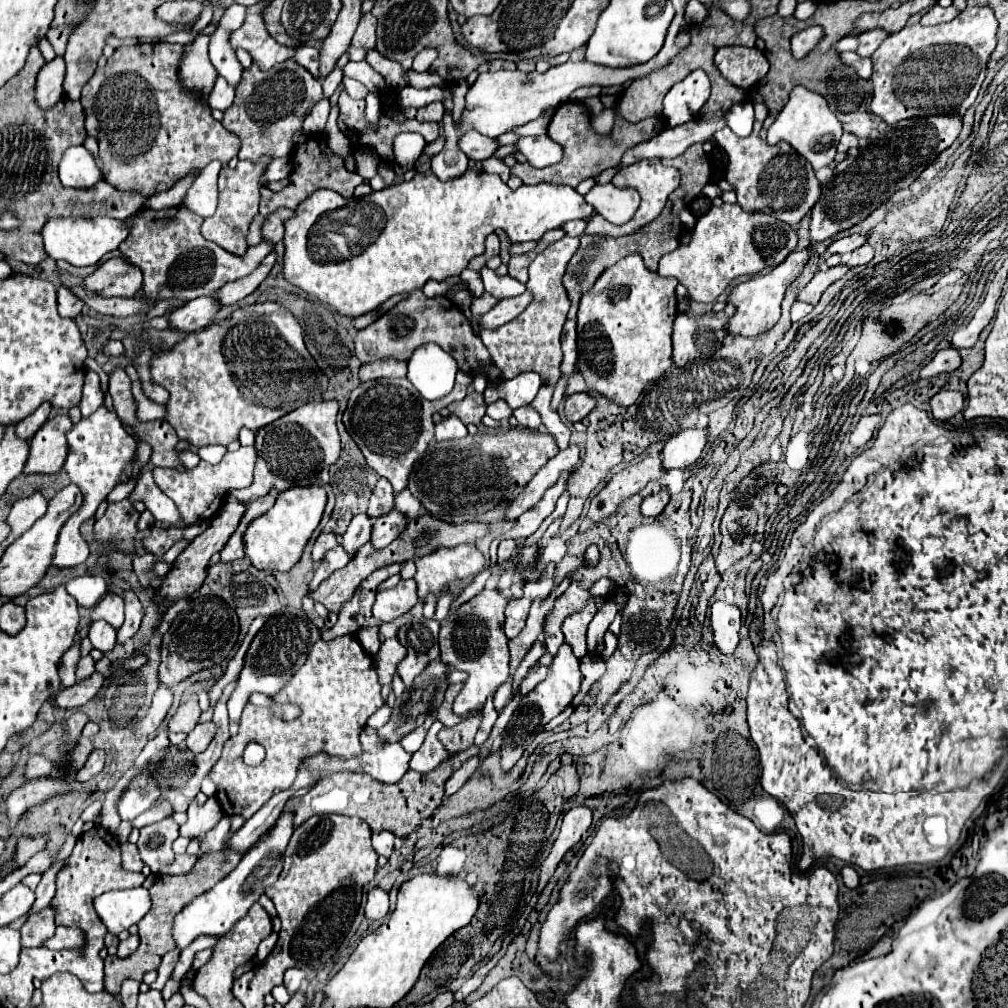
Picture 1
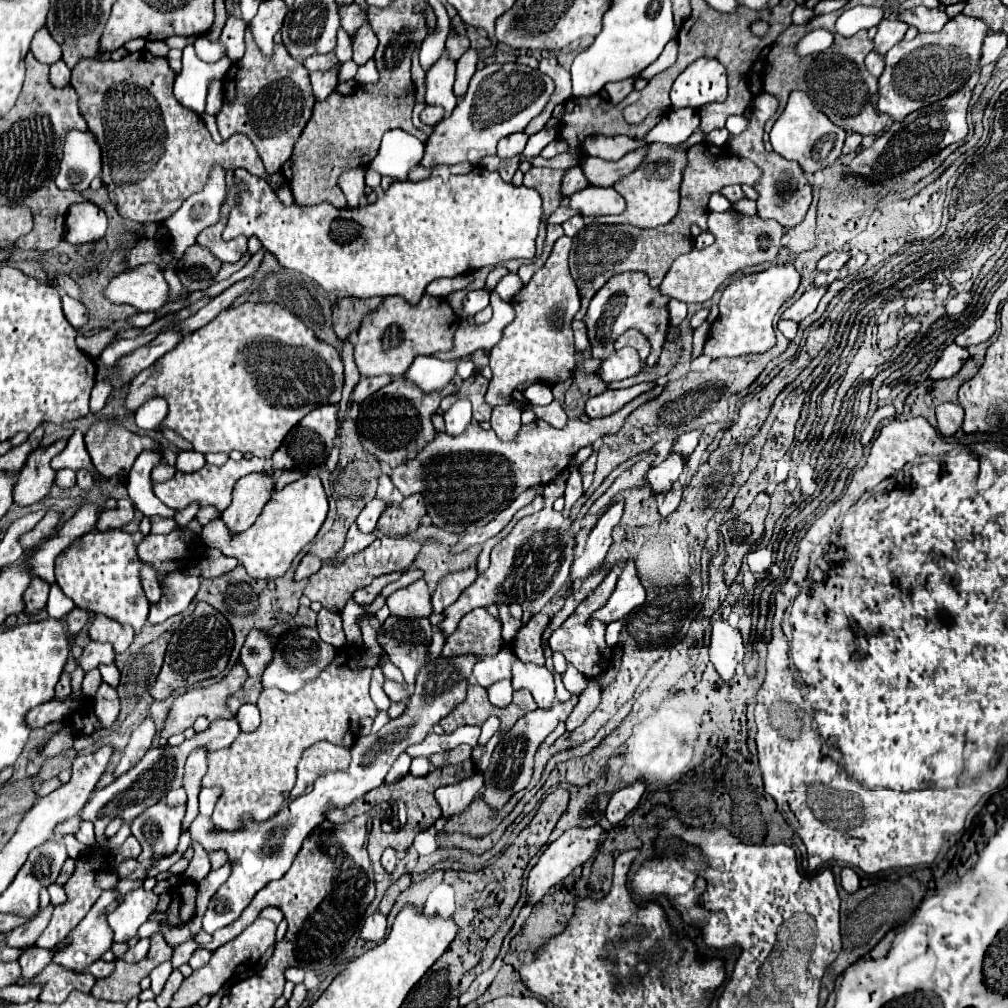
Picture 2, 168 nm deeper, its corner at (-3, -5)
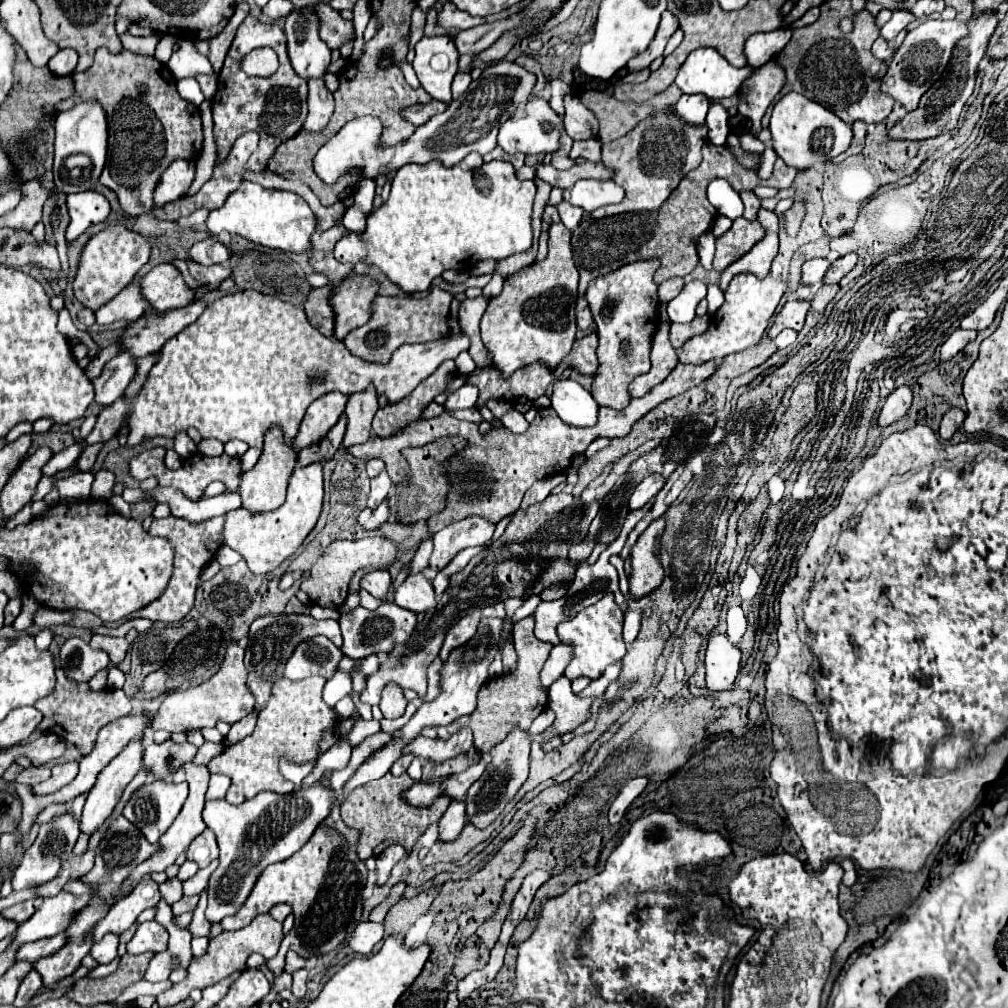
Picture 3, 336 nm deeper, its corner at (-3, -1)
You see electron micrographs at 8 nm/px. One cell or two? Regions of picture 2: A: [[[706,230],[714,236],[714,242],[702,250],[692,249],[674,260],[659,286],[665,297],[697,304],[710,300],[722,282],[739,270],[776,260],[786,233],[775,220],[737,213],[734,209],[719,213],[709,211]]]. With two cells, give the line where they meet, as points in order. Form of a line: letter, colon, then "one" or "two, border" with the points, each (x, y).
A: one

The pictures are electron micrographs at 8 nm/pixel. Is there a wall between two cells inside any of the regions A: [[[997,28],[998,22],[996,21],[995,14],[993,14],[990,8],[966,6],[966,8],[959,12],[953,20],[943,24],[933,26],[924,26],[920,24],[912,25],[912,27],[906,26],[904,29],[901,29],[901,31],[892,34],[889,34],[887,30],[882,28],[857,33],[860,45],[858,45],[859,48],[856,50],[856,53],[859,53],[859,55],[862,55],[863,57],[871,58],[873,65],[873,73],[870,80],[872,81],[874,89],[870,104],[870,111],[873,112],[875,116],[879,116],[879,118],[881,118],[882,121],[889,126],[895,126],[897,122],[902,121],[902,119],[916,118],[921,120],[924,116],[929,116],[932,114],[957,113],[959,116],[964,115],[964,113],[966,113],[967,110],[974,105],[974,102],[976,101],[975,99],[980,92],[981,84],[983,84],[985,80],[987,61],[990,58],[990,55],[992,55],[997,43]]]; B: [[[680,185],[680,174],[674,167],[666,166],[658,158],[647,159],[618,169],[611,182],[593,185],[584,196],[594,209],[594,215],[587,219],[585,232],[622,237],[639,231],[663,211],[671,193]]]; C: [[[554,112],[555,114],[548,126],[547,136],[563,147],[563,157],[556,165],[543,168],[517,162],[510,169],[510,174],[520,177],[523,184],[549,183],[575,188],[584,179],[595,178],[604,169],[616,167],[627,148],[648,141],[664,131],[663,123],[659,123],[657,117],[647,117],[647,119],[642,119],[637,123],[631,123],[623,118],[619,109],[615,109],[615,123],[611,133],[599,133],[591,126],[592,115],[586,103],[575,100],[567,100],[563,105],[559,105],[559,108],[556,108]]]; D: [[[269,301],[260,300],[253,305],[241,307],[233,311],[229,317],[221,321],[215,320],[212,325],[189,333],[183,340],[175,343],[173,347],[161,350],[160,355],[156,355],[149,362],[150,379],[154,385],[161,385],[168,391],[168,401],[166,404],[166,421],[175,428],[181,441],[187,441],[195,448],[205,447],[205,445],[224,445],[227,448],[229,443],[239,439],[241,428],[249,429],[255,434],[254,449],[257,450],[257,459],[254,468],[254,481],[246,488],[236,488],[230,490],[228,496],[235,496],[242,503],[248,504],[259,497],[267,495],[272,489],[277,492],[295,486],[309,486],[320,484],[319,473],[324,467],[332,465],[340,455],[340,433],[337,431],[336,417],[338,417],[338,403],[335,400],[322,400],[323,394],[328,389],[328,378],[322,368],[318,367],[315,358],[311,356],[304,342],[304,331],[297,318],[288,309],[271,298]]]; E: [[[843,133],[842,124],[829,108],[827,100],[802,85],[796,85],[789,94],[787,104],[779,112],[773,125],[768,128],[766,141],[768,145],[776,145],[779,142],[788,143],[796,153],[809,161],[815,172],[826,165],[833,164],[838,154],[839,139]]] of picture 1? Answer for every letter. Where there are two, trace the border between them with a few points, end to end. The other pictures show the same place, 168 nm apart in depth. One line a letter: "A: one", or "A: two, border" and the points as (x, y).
A: two, border (890, 34), (874, 50), (870, 57)
B: two, border (609, 182), (633, 188), (639, 195), (638, 207), (622, 224), (615, 224), (595, 213)
C: one
D: two, border (321, 400), (315, 399), (306, 402), (269, 424), (262, 426), (254, 433)
E: one

